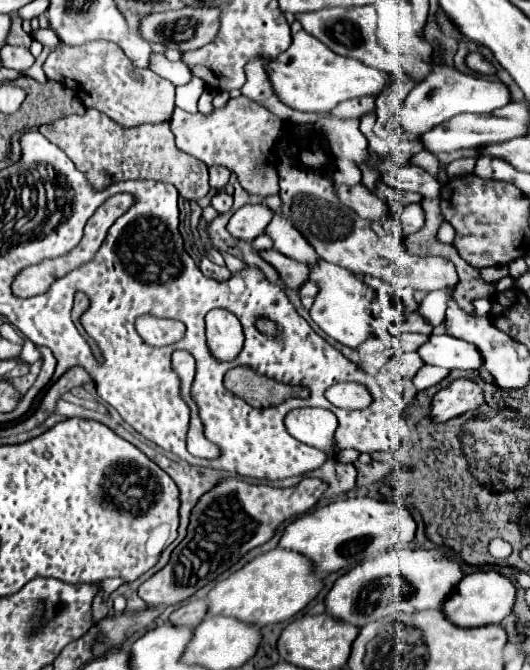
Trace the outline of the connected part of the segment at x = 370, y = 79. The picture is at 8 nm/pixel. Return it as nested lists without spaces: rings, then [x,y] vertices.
[[[305,30],[293,36],[291,48],[285,50],[277,60],[273,60],[267,66],[267,72],[277,96],[289,108],[301,112],[331,112],[339,102],[361,96],[379,96],[387,86],[393,84],[393,78],[389,74],[365,66],[359,60],[335,54]]]

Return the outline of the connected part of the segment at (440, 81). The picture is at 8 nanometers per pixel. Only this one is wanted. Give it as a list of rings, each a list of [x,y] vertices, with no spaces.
[[[437,66],[433,68],[431,76],[409,92],[405,98],[405,106],[399,112],[399,128],[403,128],[409,134],[425,134],[437,124],[457,116],[457,114],[489,114],[493,110],[499,110],[511,102],[511,90],[501,80],[485,80],[481,76],[463,74],[457,68],[449,66]]]

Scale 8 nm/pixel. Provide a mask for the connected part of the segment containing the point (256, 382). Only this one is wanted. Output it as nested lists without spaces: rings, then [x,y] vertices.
[[[237,366],[231,368],[225,374],[225,386],[245,402],[257,406],[257,408],[269,408],[285,402],[287,398],[307,398],[309,388],[301,386],[287,386],[281,382],[275,382],[263,374],[253,372],[249,366]]]

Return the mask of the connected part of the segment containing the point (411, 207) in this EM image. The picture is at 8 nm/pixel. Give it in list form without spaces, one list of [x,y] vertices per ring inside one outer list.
[[[407,204],[405,210],[403,210],[403,214],[399,218],[392,216],[388,216],[387,218],[389,220],[389,226],[391,226],[391,232],[395,236],[415,234],[425,224],[425,212],[423,212],[421,204]]]

